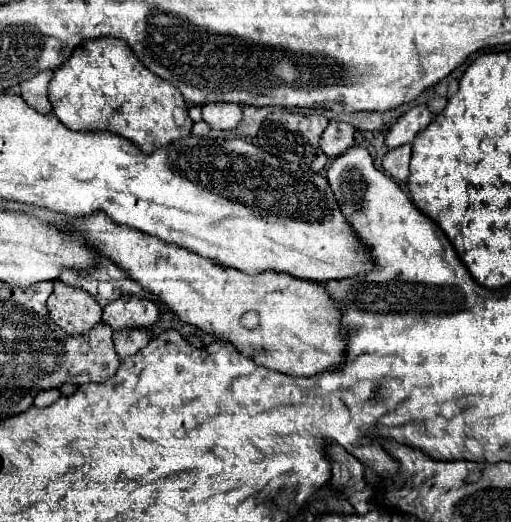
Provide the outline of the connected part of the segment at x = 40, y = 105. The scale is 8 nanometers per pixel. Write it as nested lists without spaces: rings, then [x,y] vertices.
[[[47,70],[47,72],[41,72],[35,78],[23,82],[19,86],[21,88],[21,98],[41,114],[51,114],[53,112],[53,106],[49,102],[49,94],[47,94],[51,78],[53,78],[53,72]]]

